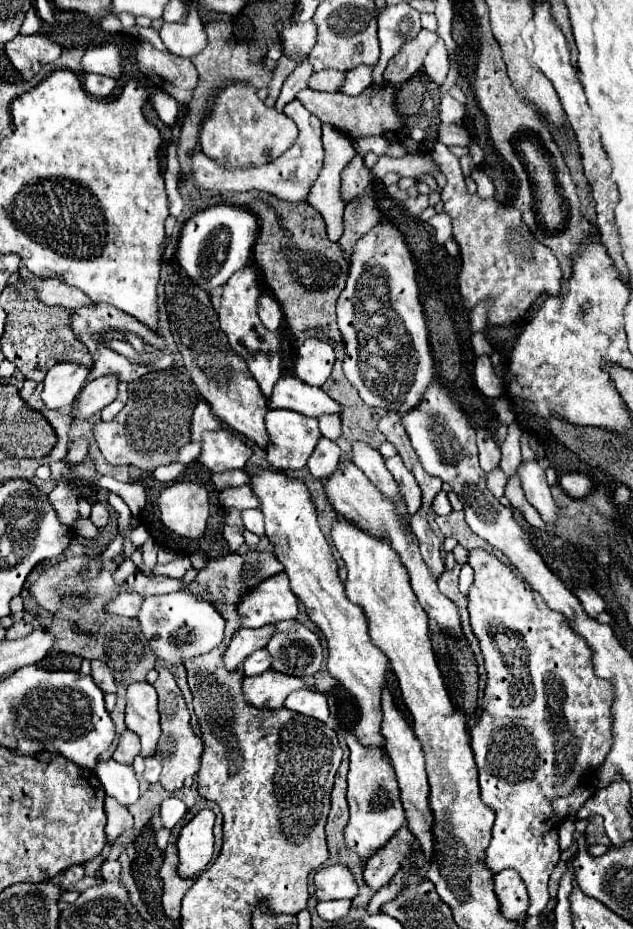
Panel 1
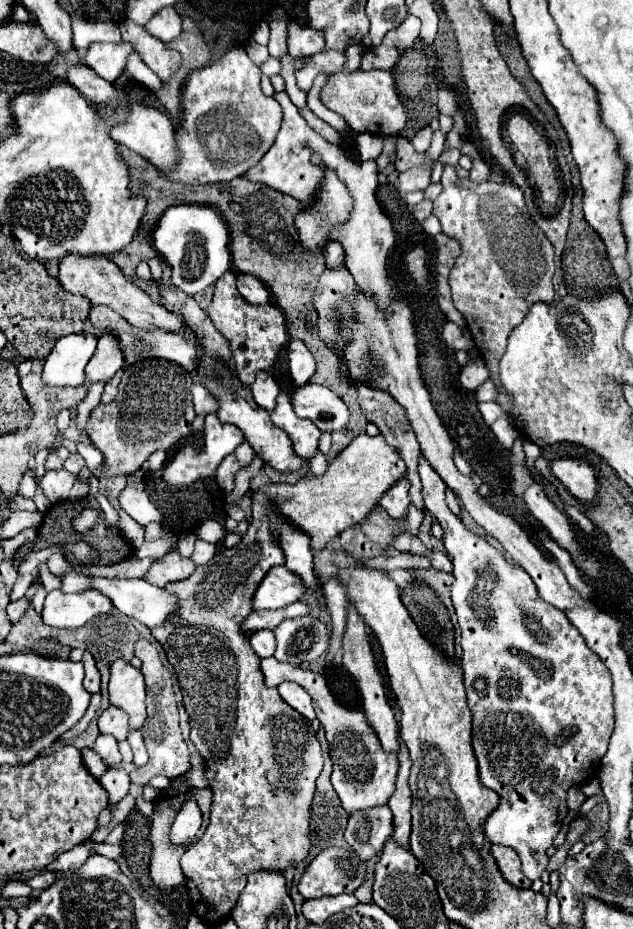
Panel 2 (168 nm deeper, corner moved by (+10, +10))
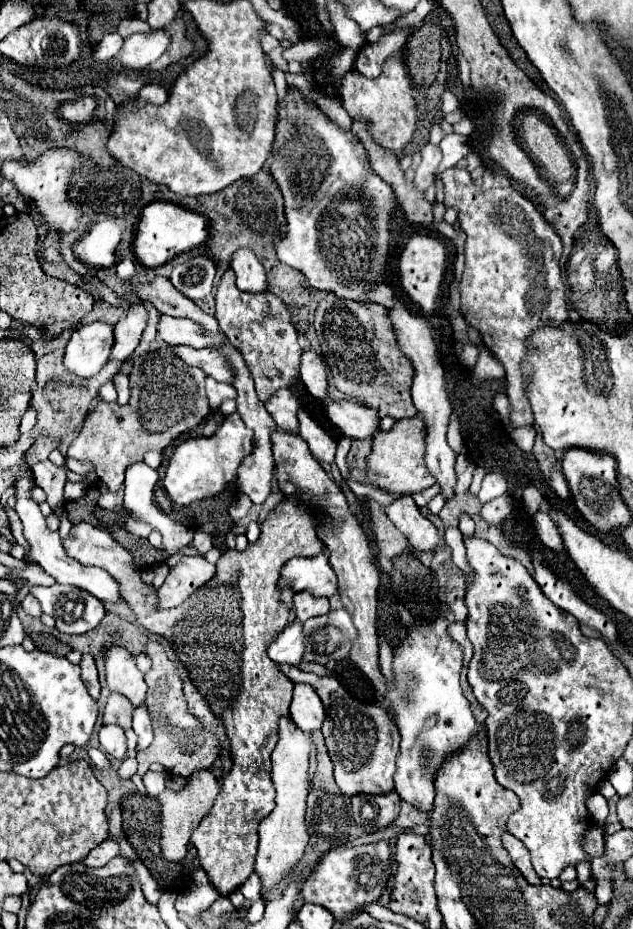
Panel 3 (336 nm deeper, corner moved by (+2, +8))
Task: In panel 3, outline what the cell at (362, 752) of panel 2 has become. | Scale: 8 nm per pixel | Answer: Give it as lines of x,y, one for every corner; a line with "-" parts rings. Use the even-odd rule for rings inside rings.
279,666
291,682
311,684
323,700
325,722
323,738
331,762
335,766
335,782
339,790
347,796
353,794
387,794
393,790
393,770
399,750
399,734
393,726
389,714
377,704
363,704
355,700
333,676
317,676
299,670
297,666

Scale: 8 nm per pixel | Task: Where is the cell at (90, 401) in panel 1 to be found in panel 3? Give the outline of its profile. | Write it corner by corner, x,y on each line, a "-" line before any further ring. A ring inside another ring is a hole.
131,304
115,324
115,346
111,360
125,360
141,342
147,326
147,310
143,304

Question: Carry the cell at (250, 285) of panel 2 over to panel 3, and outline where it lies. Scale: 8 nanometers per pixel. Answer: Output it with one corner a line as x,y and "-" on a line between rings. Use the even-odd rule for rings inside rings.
239,248
233,254
231,268
235,270
239,290
243,292
265,292
267,290
265,270
249,248

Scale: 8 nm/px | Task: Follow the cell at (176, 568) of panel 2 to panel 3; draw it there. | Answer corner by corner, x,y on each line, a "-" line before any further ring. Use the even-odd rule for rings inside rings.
183,556
177,566
171,568
167,580
157,590
157,610
175,608
185,598
189,598
195,590
207,584
215,574
215,564
209,564
205,558

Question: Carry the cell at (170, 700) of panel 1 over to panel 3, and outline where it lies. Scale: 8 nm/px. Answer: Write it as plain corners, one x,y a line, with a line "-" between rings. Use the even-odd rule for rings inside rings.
151,640
145,646
143,654
147,654
153,660
151,670
145,674
145,682
149,686
145,704
147,704
147,710
151,714
151,720
153,720
155,738
153,738
149,748
145,748
143,752
137,752
137,760
139,760
139,770
137,772
143,776
153,762
161,764
167,772
171,772
175,776
189,776
193,770
209,768
215,762
215,758
219,756
221,742
215,738
215,734
211,730
207,730
187,710
181,676
179,676
175,664
167,658
163,646
159,642

